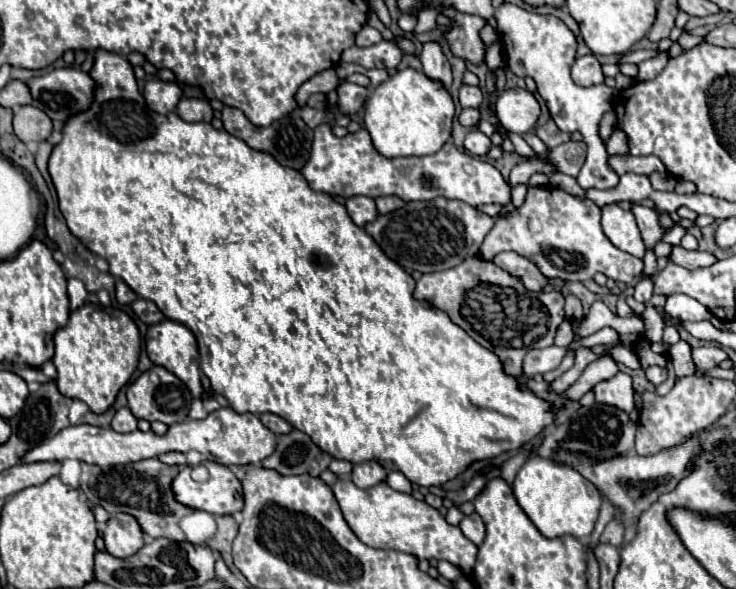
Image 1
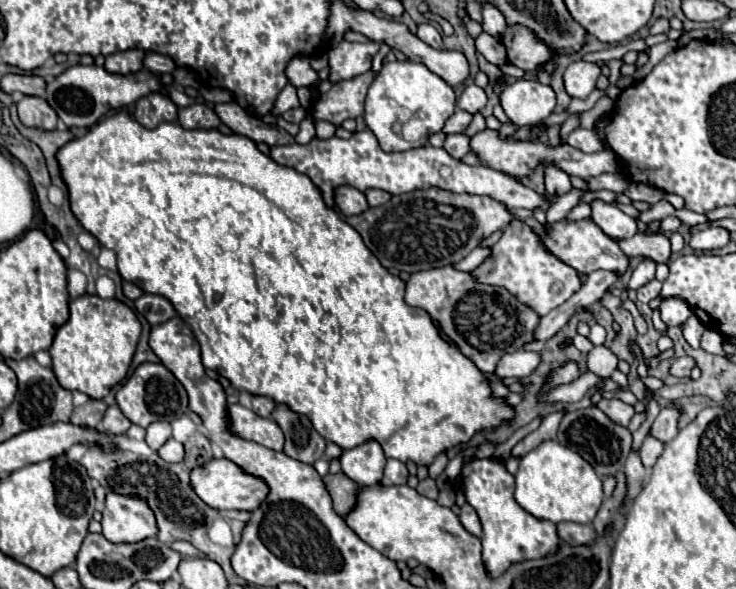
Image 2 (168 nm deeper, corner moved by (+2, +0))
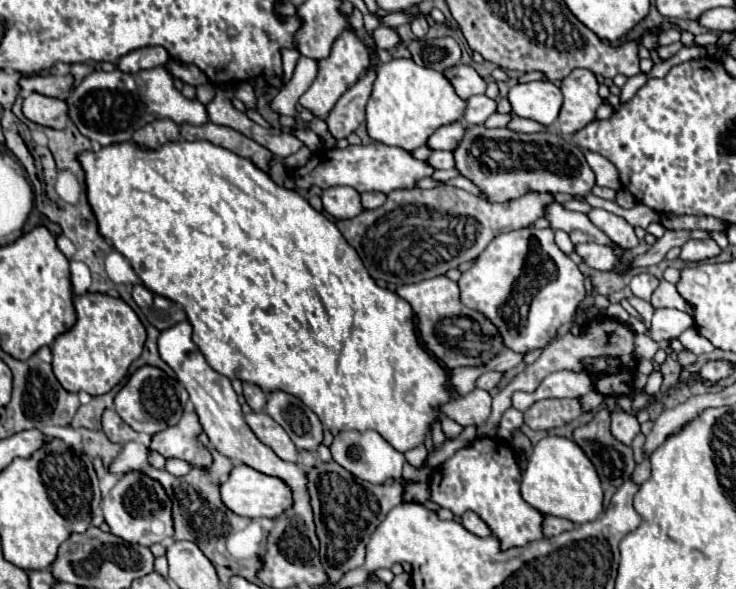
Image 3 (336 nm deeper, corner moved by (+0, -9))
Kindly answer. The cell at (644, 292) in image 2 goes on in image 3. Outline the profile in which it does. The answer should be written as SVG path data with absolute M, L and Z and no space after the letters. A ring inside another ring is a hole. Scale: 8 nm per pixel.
M661 280L659 288L653 292L651 296L651 306L653 308L677 308L677 310L685 310L685 300L681 298L681 294L677 292L675 284Z

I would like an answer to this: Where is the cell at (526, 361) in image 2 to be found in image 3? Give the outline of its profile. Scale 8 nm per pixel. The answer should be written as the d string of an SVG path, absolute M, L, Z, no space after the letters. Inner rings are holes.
M485 372L475 380L475 386L481 390L493 390L495 386L499 386L499 380L501 380L501 372Z

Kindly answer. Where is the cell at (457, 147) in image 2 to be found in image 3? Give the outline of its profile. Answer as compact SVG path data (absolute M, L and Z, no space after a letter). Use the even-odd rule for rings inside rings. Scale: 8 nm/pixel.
M431 152L431 156L425 160L433 168L453 168L453 158L451 152Z

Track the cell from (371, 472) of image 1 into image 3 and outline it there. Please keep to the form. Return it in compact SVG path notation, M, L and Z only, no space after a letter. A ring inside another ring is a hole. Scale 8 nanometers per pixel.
M341 430L339 434L335 434L333 444L329 446L333 460L339 462L345 470L349 470L351 474L355 474L357 478L363 478L371 484L383 484L389 478L401 478L401 468L405 464L405 456L395 450L379 432L375 430Z

